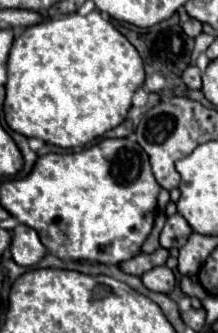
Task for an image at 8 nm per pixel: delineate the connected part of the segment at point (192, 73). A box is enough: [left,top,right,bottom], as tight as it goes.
[183,66,201,90]

